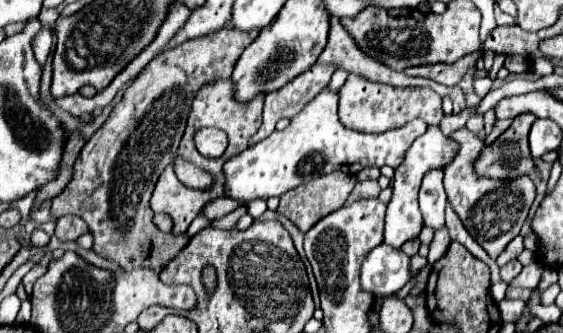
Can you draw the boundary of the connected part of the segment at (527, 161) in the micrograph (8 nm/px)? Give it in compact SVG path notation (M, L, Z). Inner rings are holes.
M520 114L512 120L512 126L490 146L486 146L474 168L480 176L488 178L516 178L530 174L534 168L532 154L528 148L528 132L534 124L534 114Z

